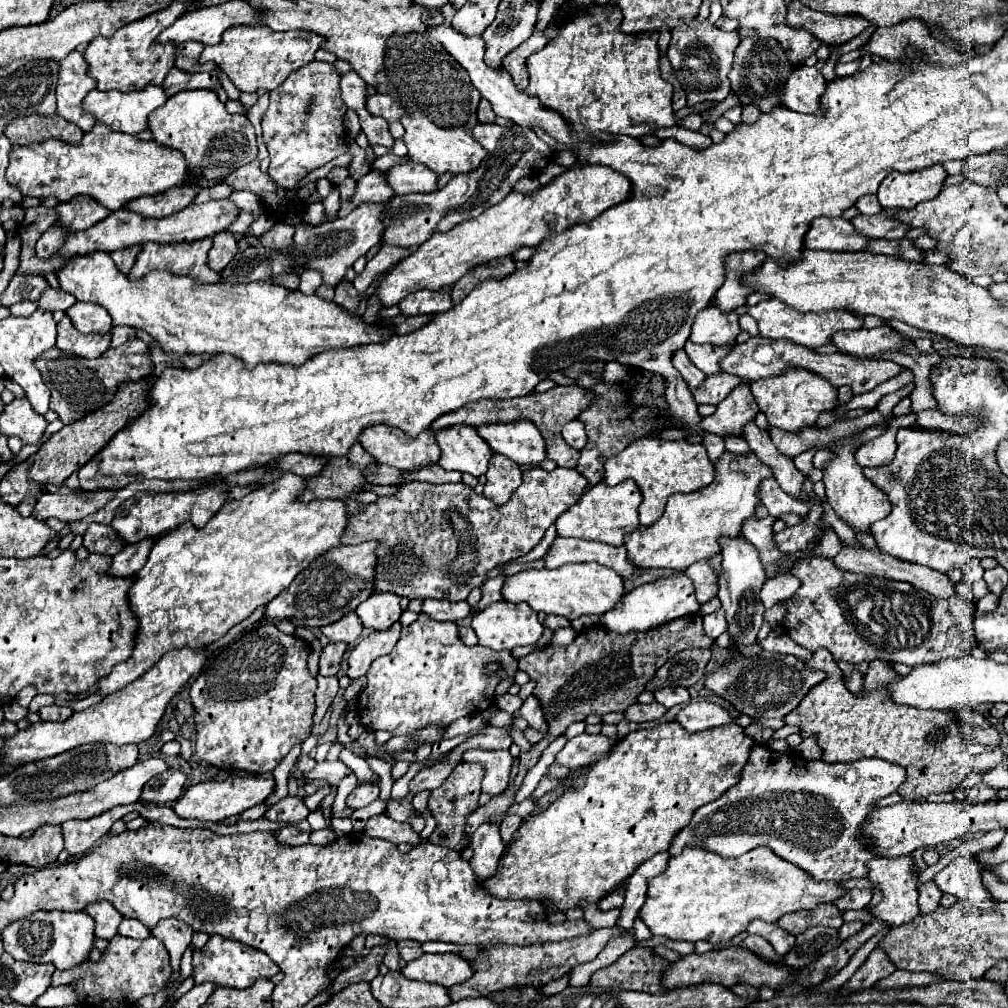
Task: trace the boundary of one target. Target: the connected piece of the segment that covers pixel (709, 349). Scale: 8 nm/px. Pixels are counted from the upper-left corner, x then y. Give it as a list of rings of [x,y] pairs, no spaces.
[[[688,342],[684,346],[688,358],[708,376],[720,374],[720,358],[726,356],[730,350],[732,348],[716,348],[712,344],[696,344],[696,342]]]

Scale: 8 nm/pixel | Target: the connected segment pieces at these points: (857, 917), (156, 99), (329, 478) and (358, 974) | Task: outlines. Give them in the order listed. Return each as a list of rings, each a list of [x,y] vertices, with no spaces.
[[[866,909],[848,910],[842,914],[845,923],[852,921],[861,921],[864,925],[870,923],[873,919],[872,915]]]
[[[150,84],[144,90],[130,94],[122,94],[118,90],[92,90],[84,100],[84,108],[90,110],[98,122],[104,122],[114,132],[138,134],[146,130],[148,114],[160,108],[166,100],[168,96],[164,88]]]
[[[352,444],[346,456],[328,460],[328,464],[318,476],[312,476],[306,480],[306,488],[300,494],[300,500],[304,502],[316,500],[316,498],[344,500],[352,492],[360,492],[362,484],[366,482],[362,476],[364,468],[370,468],[376,464],[370,458],[372,456],[368,456],[364,448],[360,448],[360,444]]]
[[[388,942],[384,946],[374,946],[368,956],[358,958],[350,968],[342,970],[338,974],[338,978],[332,980],[332,992],[338,992],[340,988],[344,988],[344,986],[348,986],[352,982],[360,982],[360,980],[370,982],[378,974],[378,966],[382,964],[384,952],[388,952],[388,948],[394,948],[394,946],[396,946],[394,942]]]

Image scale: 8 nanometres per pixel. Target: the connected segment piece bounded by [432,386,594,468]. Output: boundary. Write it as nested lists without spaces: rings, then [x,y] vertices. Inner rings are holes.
[[[554,386],[552,390],[538,394],[532,392],[528,396],[516,398],[516,400],[476,400],[472,404],[466,404],[464,408],[460,408],[460,412],[452,412],[452,416],[440,416],[440,420],[436,420],[436,424],[432,424],[432,430],[438,432],[442,428],[450,428],[456,424],[468,424],[468,426],[476,426],[488,420],[532,420],[536,424],[536,428],[540,430],[540,434],[544,436],[546,442],[546,456],[550,460],[554,460],[558,466],[564,468],[576,468],[576,462],[580,458],[580,450],[574,450],[572,446],[568,446],[562,436],[560,430],[566,422],[574,420],[588,404],[592,404],[594,394],[578,388],[578,386]]]

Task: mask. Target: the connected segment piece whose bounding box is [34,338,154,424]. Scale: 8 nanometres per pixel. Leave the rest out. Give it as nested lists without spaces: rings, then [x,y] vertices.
[[[132,340],[120,348],[110,348],[104,356],[88,360],[68,352],[58,350],[56,346],[36,356],[36,368],[42,374],[44,384],[50,388],[50,410],[58,414],[64,424],[72,424],[84,418],[88,412],[94,412],[108,404],[120,382],[136,382],[154,372],[154,364],[150,360],[150,348],[142,340]]]

